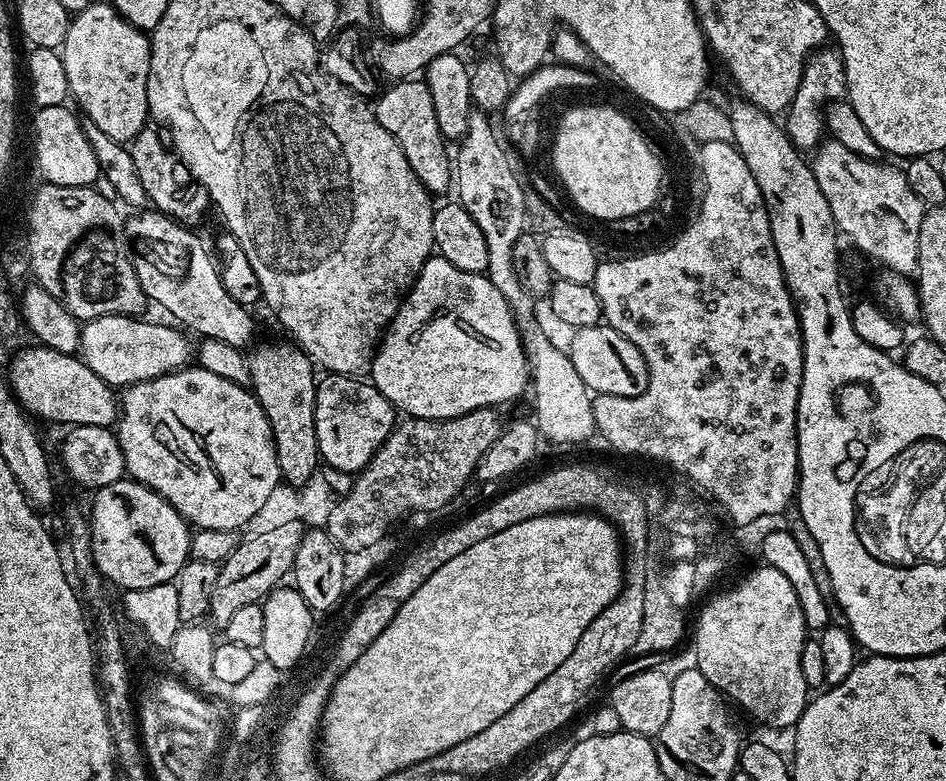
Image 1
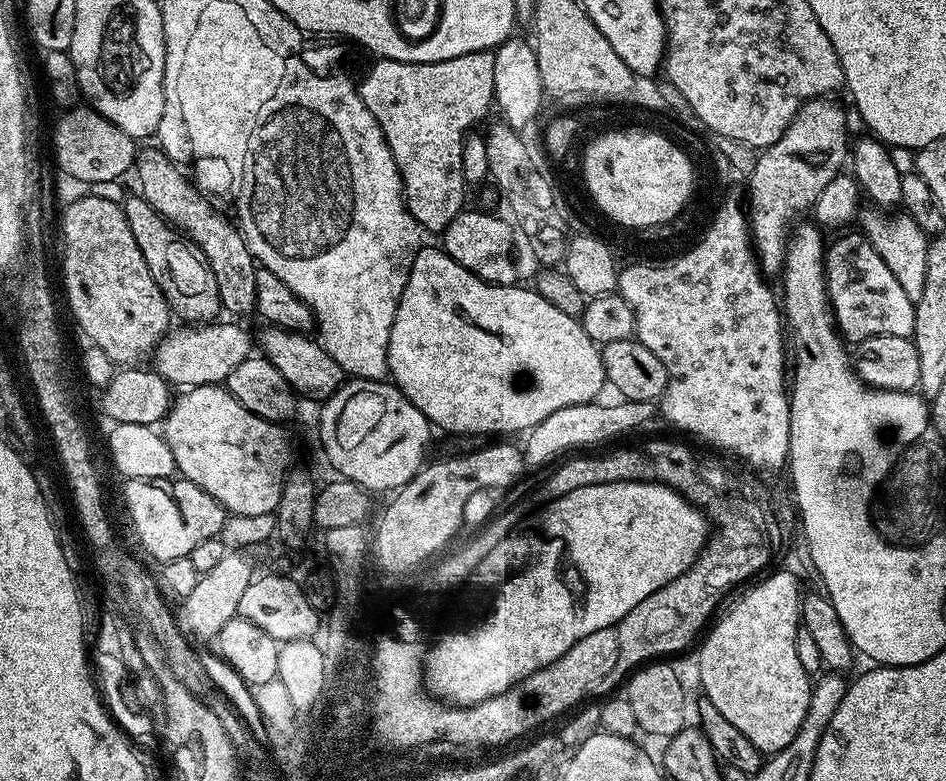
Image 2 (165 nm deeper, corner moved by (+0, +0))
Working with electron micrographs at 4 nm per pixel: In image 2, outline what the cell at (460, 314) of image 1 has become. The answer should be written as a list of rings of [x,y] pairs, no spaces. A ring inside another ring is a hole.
[[[428,246],[421,247],[420,253],[414,258],[412,269],[408,275],[406,282],[406,290],[400,299],[398,310],[394,314],[394,326],[390,330],[390,342],[388,343],[388,376],[391,383],[395,384],[400,389],[400,393],[410,401],[414,406],[418,406],[418,410],[422,410],[422,414],[428,420],[429,425],[441,428],[444,432],[457,432],[460,436],[484,436],[487,432],[521,432],[527,433],[533,426],[540,424],[542,418],[546,418],[550,414],[554,414],[554,410],[562,410],[566,406],[574,406],[575,404],[590,404],[597,399],[596,396],[603,388],[606,388],[606,377],[604,374],[604,357],[601,349],[595,344],[592,339],[586,334],[586,330],[582,330],[579,319],[575,316],[567,316],[562,314],[562,310],[558,310],[558,306],[550,306],[550,302],[546,302],[546,298],[542,298],[531,287],[520,288],[521,286],[513,286],[511,284],[487,284],[482,278],[478,278],[470,270],[466,270],[462,266],[458,266],[458,262],[454,262],[454,258],[450,258],[439,247],[428,248]]]

